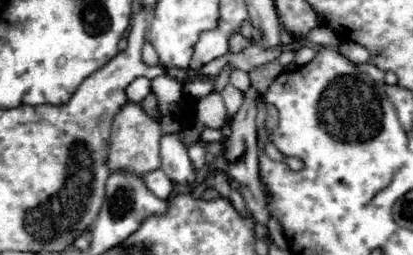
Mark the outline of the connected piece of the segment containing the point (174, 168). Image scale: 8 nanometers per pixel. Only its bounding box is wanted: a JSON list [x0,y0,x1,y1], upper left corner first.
[161,133,195,183]

